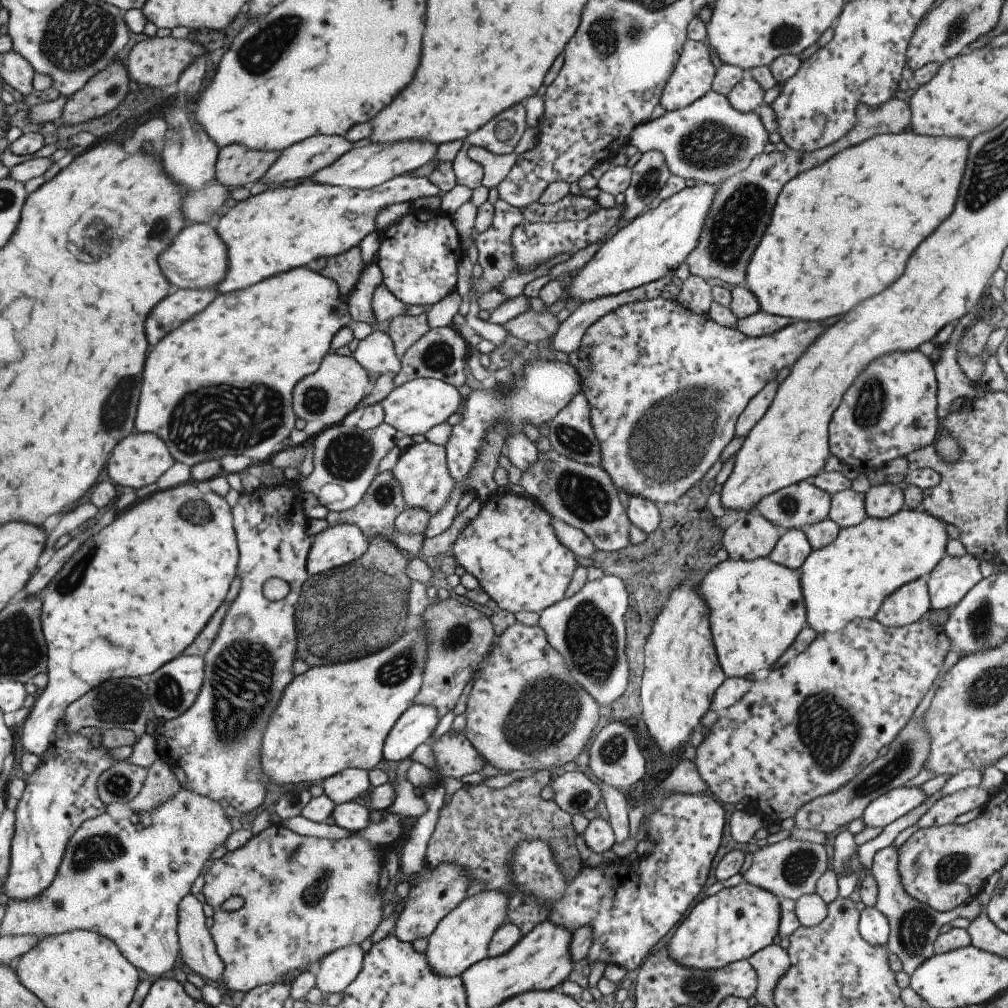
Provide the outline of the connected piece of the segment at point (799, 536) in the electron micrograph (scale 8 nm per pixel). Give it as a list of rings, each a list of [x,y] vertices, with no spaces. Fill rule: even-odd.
[[[787,529],[783,530],[767,558],[773,563],[795,570],[802,566],[809,552],[811,548],[803,532],[799,529]]]

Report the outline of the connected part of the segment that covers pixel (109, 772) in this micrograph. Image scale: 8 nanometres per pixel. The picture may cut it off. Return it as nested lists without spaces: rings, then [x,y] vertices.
[[[118,761],[103,770],[97,778],[97,794],[104,805],[127,803],[137,794],[146,776],[146,769],[129,762]]]

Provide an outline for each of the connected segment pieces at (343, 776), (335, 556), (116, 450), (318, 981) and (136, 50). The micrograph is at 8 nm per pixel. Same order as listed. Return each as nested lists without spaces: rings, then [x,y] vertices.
[[[346,769],[320,782],[324,796],[334,805],[357,800],[369,790],[368,771],[364,769]]]
[[[354,525],[328,527],[315,535],[306,557],[307,575],[313,577],[347,565],[367,551],[368,542]]]
[[[134,431],[113,446],[105,470],[107,470],[110,481],[117,488],[127,487],[137,490],[137,488],[147,486],[151,482],[155,483],[157,478],[173,463],[173,457],[169,456],[169,451],[159,436]]]
[[[359,945],[336,949],[313,970],[315,986],[323,994],[343,992],[360,974],[364,953]]]
[[[192,36],[188,38],[150,37],[131,46],[127,58],[123,60],[130,81],[151,88],[161,88],[177,82],[179,75],[199,56],[205,56],[206,50]]]

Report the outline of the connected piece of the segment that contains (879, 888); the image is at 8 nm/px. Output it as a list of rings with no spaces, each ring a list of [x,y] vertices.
[[[889,846],[875,852],[872,858],[870,876],[876,883],[876,902],[874,908],[883,914],[888,921],[888,940],[886,948],[889,953],[895,954],[902,963],[902,972],[911,975],[917,966],[928,960],[933,954],[933,942],[938,936],[937,930],[944,924],[950,923],[958,917],[966,918],[970,922],[977,919],[982,912],[982,906],[974,897],[970,901],[958,905],[951,911],[939,913],[929,906],[911,899],[903,889],[898,874],[898,848]]]

